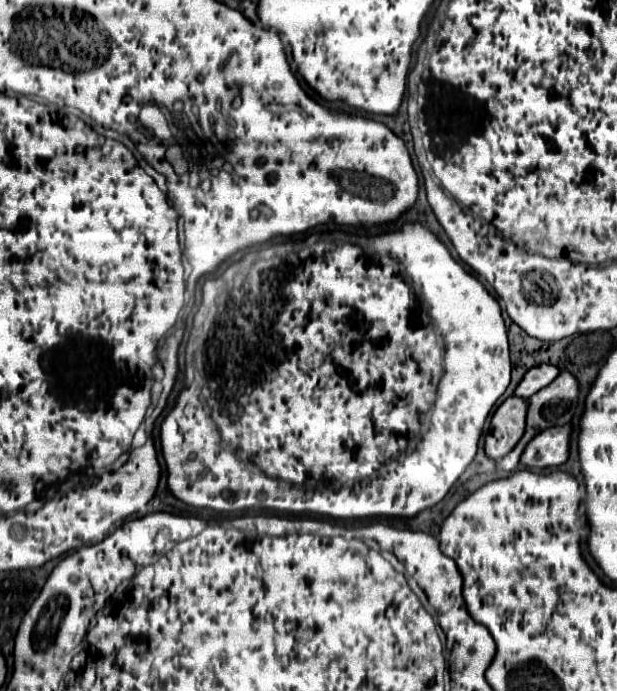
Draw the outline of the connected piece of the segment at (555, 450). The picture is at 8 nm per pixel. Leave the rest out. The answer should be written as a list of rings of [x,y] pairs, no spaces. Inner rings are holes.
[[[571,424],[553,426],[545,432],[539,432],[521,456],[521,464],[533,470],[561,466],[569,458],[569,438]]]

